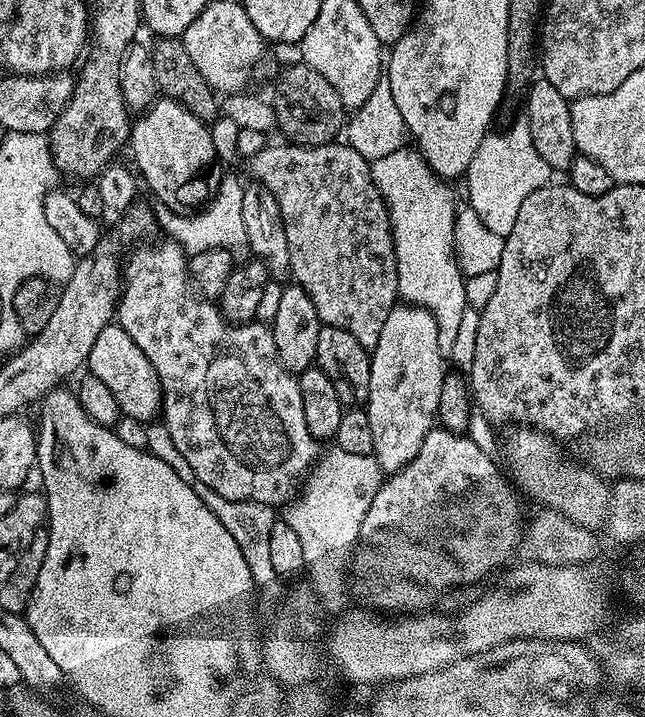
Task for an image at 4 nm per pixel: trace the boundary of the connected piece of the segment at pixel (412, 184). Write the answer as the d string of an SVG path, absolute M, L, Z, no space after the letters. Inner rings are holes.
M405 146L372 162L371 176L387 202L388 216L391 218L398 266L397 295L405 303L431 313L438 327L438 350L444 357L449 357L456 344L462 314L468 309L466 278L460 271L453 246L458 210L449 190L451 187L430 170L423 155L411 156L409 150Z

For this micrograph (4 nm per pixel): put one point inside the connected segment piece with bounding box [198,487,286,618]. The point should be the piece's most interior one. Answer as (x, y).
(249, 522)

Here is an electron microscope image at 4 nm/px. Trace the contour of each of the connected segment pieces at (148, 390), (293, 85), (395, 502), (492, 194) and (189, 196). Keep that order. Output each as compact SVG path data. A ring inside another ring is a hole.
M113 322L98 334L94 346L88 355L87 371L98 377L102 383L114 393L121 413L135 420L152 422L161 415L164 395L158 382L158 374L154 366L150 366L150 358L134 346L134 338L122 330L119 323Z
M303 62L284 69L274 84L270 103L275 112L276 127L285 141L305 148L331 144L346 124L346 109L334 86Z
M439 426L432 427L422 438L422 447L418 454L402 466L402 470L391 473L381 484L378 494L374 494L374 502L370 502L370 510L366 510L366 518L362 518L360 533L356 539L356 549L352 551L350 565L350 592L356 596L365 609L375 610L380 614L420 614L431 609L447 588L456 588L459 584L478 584L491 574L495 568L500 568L516 552L516 547L522 544L522 520L520 524L520 504L516 501L518 492L510 483L509 477L498 469L497 461L486 458L485 452L478 450L474 441L467 434L451 432Z
M520 118L514 121L505 132L496 131L489 131L470 162L466 173L466 204L474 210L474 214L478 214L478 218L482 218L482 223L487 229L505 237L510 234L510 230L514 230L514 221L518 218L522 202L526 202L526 198L530 198L534 190L544 188L550 183L554 169L538 155L527 119Z
M167 98L157 99L133 123L131 148L131 163L139 179L148 183L149 190L165 208L173 208L175 212L199 209L212 199L220 185L220 176L212 173L212 163L217 163L218 157L211 127L205 121L194 118L194 114L190 114L190 110L178 102Z

